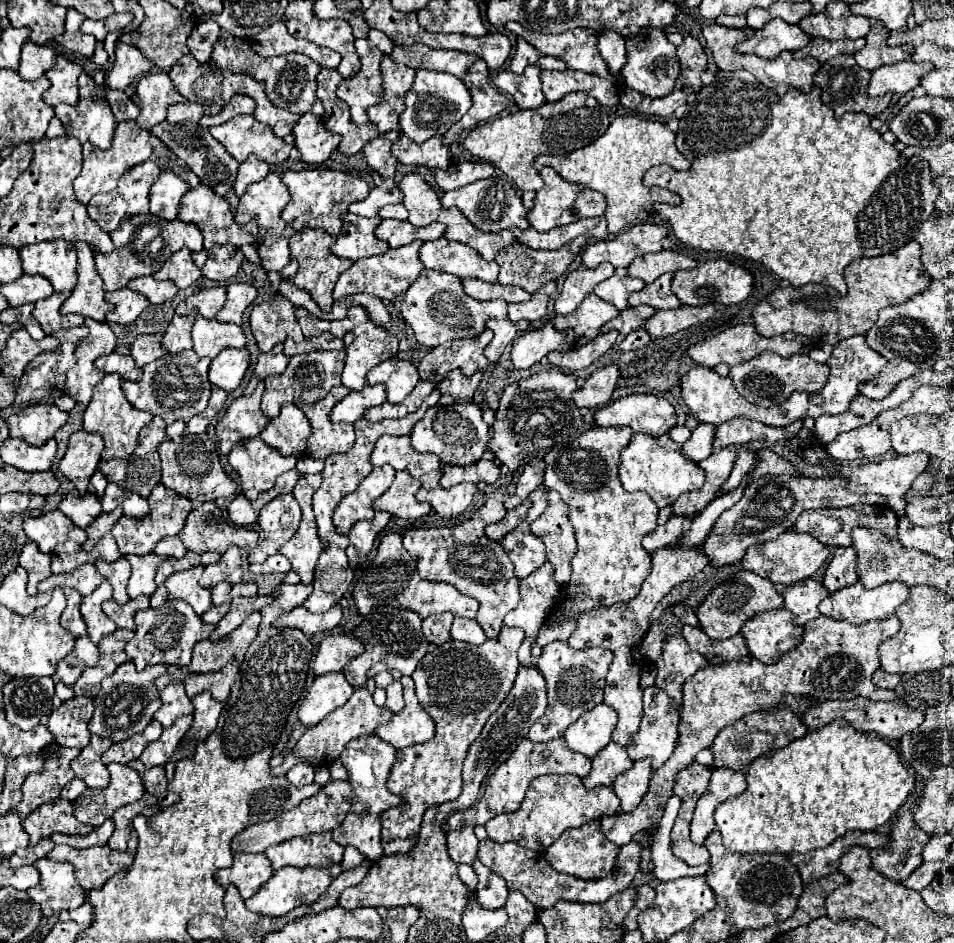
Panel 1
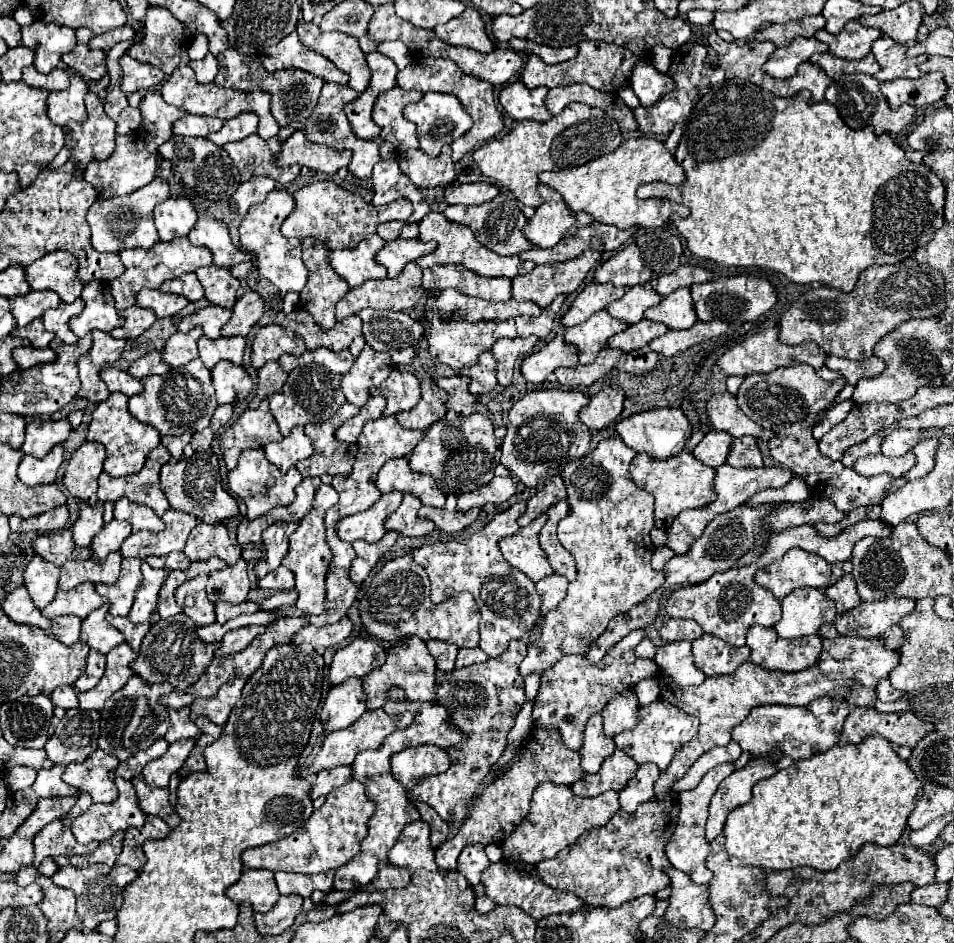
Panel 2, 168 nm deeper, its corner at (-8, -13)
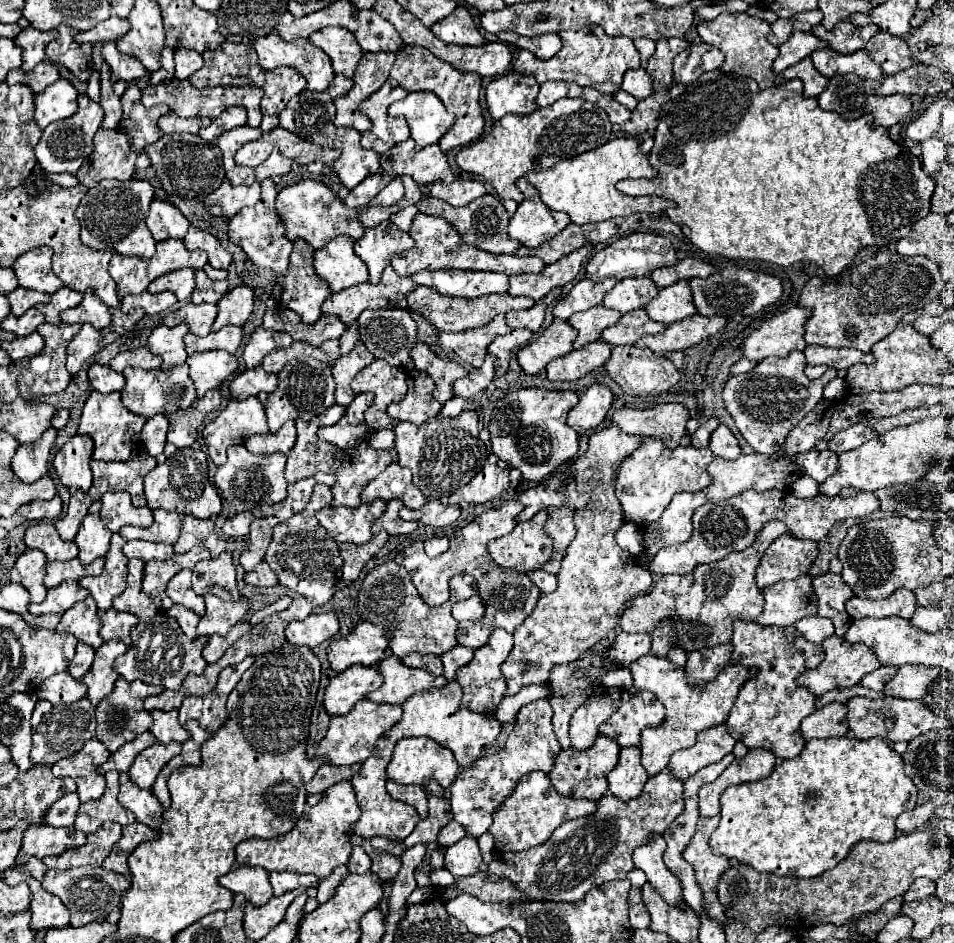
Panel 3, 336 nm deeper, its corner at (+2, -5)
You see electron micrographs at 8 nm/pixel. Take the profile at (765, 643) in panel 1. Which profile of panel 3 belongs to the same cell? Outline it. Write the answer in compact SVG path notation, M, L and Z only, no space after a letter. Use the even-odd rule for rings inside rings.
M734 621L732 663L758 667L756 679L750 679L738 693L736 703L726 719L728 733L746 747L764 747L778 759L794 759L804 749L800 723L816 711L816 695L796 683L796 677L814 669L822 657L822 645L810 643L792 627L762 627L748 621Z

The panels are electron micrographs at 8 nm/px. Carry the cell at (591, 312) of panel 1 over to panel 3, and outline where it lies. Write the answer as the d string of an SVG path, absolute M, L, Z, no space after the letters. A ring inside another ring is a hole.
M604 305L592 307L592 309L582 311L582 313L574 313L574 317L568 319L568 323L578 329L578 337L574 339L574 349L584 347L586 343L598 341L598 339L600 339L600 333L602 333L606 327L616 325L620 317L622 317L622 313L610 311L610 309L606 309Z

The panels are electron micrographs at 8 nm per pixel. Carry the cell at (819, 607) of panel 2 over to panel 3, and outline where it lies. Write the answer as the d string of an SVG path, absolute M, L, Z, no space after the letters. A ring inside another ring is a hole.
M810 575L794 581L780 581L764 589L764 611L758 615L758 625L788 627L798 619L814 615L818 601L812 589Z

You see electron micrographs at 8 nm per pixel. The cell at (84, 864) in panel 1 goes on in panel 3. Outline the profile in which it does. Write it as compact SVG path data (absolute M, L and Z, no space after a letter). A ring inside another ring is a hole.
M88 865L88 867L78 867L78 869L66 869L66 871L58 871L58 869L46 871L42 887L62 899L62 903L70 911L72 927L84 927L90 921L106 919L108 913L120 905L122 893L130 887L130 881L120 873Z

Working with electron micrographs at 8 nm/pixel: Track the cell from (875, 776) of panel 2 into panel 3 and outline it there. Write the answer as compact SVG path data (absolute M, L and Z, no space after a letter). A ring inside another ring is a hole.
M850 737L812 739L798 757L780 761L766 779L732 785L722 793L720 823L710 835L710 847L714 853L746 863L756 871L810 879L836 867L858 841L892 841L896 817L914 809L916 801L916 787L904 773L902 757L880 737L868 741Z

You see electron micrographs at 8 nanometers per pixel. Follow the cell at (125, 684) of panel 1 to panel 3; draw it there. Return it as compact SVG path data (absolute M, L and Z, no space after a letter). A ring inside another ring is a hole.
M122 677L116 681L116 689L114 693L110 693L106 699L100 701L100 705L96 707L96 737L98 741L102 741L106 745L106 749L110 753L118 751L124 743L132 741L134 737L138 737L140 733L148 731L150 725L152 725L152 717L150 713L144 709L144 699L150 697L150 695L158 695L162 693L160 687L152 687L148 683L142 683L142 681L134 681L134 683L128 683L124 681Z

